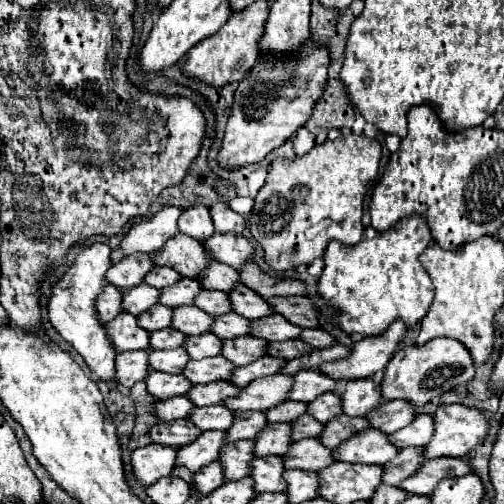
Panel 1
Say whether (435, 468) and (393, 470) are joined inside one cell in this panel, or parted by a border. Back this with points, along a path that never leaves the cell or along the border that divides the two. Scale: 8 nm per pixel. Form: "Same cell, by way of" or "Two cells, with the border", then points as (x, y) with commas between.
Two cells, with the border (398, 486), (408, 477), (414, 476), (414, 473), (417, 473), (418, 467), (420, 467), (425, 459)

